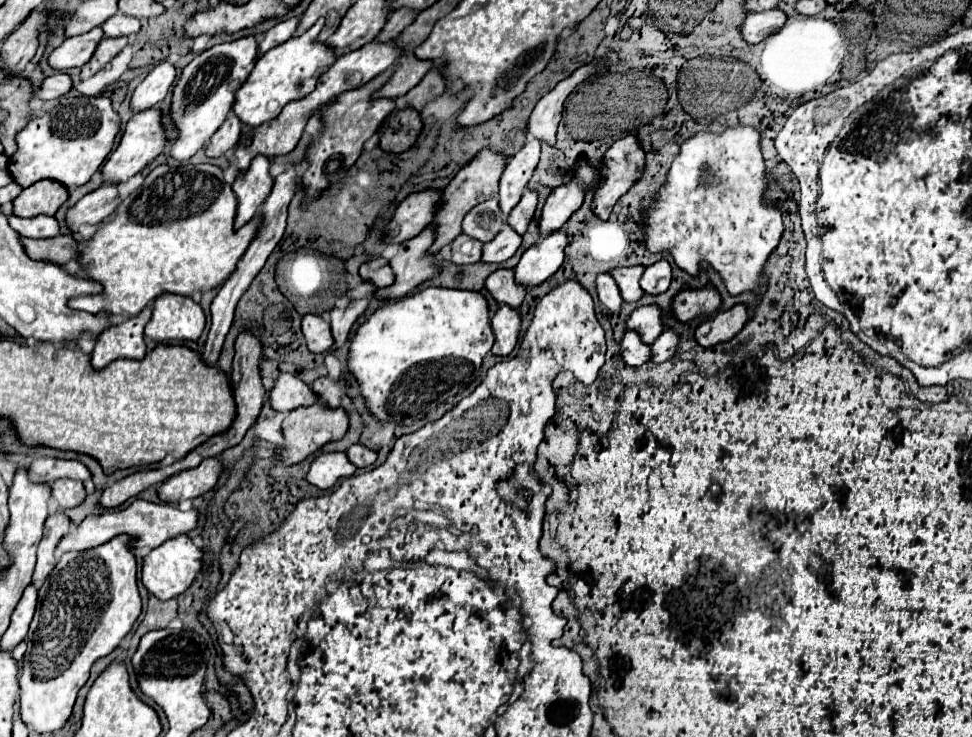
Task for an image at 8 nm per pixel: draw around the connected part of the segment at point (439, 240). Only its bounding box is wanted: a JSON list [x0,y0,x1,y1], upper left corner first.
[432,149,508,251]

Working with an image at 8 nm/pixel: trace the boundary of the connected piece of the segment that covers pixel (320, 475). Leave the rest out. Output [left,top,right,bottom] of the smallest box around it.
[306,453,356,489]

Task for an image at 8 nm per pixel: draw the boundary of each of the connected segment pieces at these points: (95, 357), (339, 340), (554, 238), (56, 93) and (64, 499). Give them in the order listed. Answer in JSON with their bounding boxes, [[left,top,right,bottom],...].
[[92,305,152,369],[330,299,368,349],[516,227,568,287],[40,73,72,99],[52,479,86,509]]

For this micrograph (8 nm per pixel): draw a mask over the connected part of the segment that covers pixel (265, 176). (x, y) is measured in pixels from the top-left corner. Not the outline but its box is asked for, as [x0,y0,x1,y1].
[234,155,272,229]

